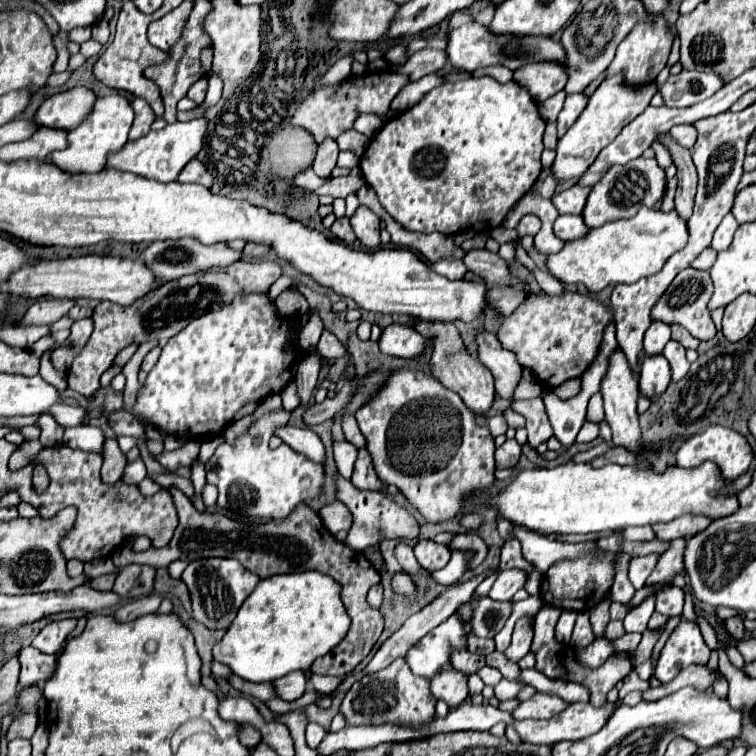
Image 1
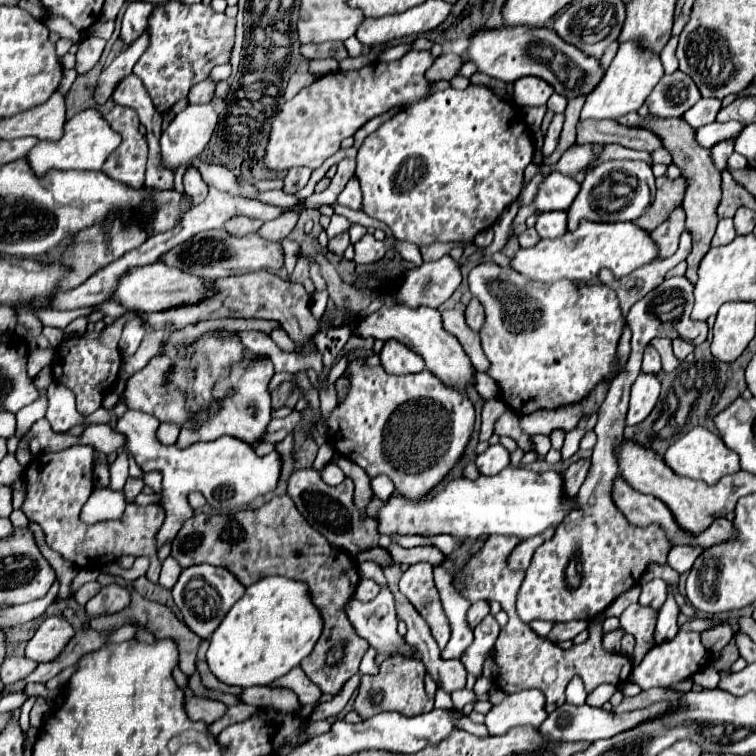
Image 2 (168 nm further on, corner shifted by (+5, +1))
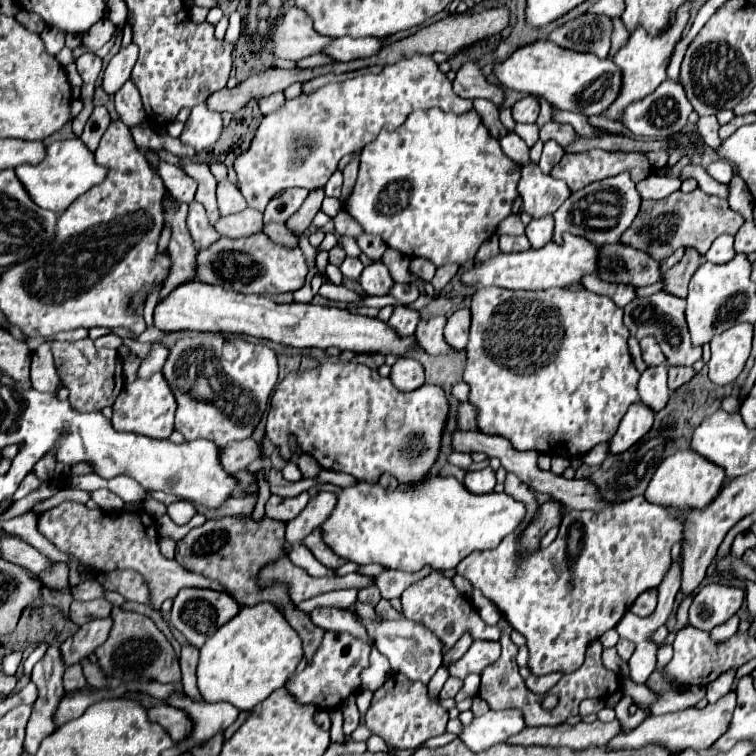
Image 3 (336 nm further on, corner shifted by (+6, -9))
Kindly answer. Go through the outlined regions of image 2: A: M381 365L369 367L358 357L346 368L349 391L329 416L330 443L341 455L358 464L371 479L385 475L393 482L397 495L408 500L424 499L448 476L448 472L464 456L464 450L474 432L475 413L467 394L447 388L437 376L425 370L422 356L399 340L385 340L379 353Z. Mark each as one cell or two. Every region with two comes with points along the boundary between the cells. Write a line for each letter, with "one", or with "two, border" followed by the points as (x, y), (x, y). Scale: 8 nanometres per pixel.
A: two, border (380, 365), (394, 374), (424, 370)

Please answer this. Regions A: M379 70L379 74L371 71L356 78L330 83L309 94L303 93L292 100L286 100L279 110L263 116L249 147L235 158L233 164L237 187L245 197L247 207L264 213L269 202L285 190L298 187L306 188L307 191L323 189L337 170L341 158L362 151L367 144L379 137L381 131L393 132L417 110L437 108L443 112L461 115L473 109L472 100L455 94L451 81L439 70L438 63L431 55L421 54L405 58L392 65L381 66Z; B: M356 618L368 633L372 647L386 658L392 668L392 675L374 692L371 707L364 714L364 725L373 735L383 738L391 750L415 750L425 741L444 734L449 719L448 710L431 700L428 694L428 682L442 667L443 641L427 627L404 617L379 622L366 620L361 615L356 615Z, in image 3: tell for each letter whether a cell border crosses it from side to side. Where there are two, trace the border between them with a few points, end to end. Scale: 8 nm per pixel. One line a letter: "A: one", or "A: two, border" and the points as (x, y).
A: one
B: two, border (392, 673), (402, 673), (410, 679), (421, 681), (427, 685)

